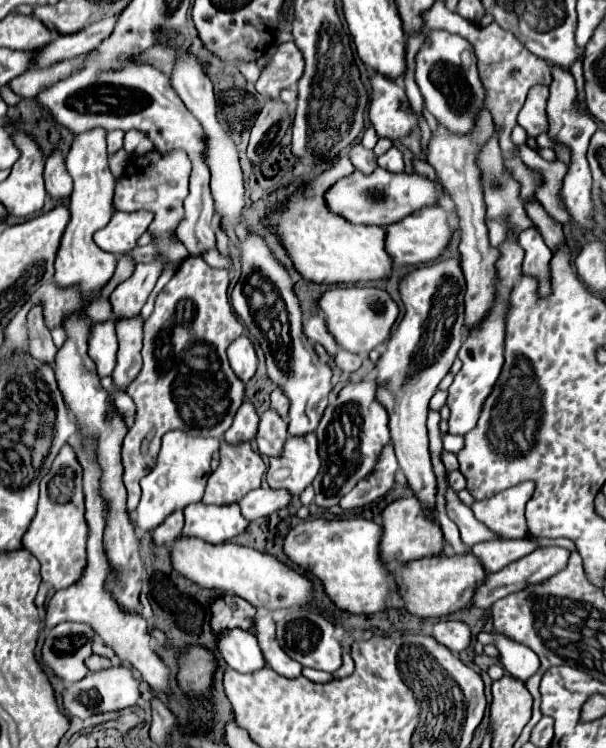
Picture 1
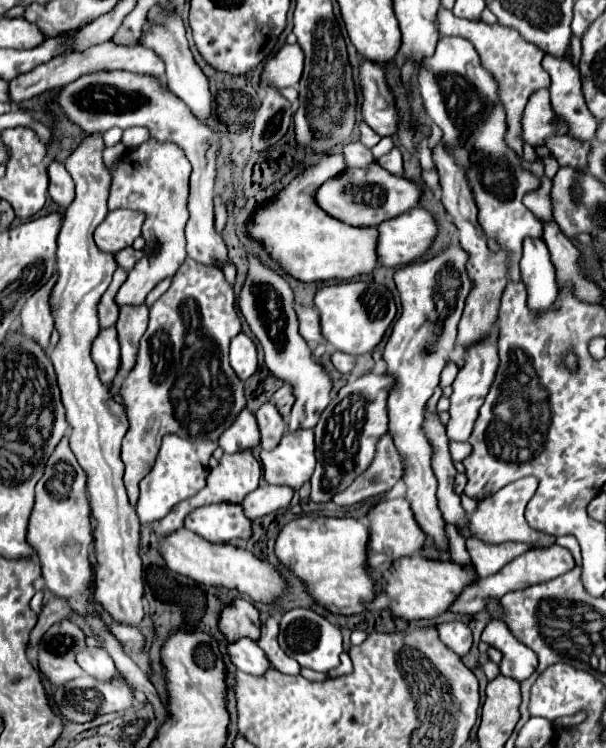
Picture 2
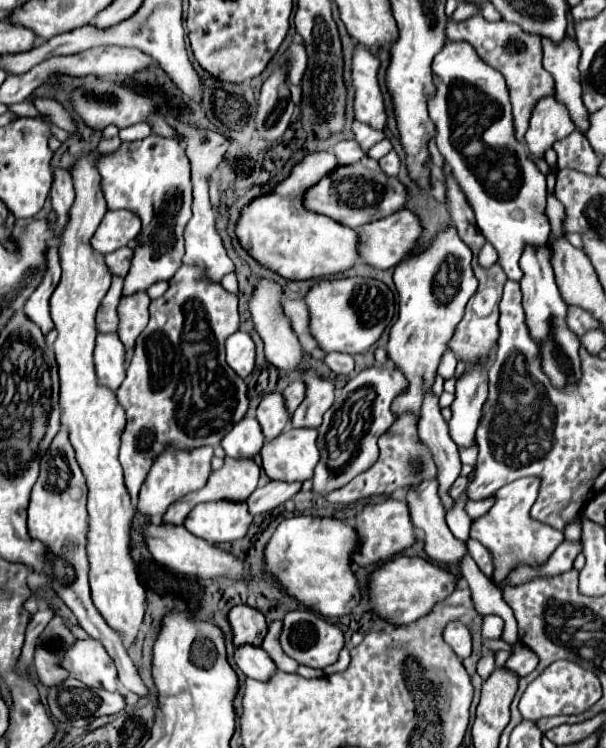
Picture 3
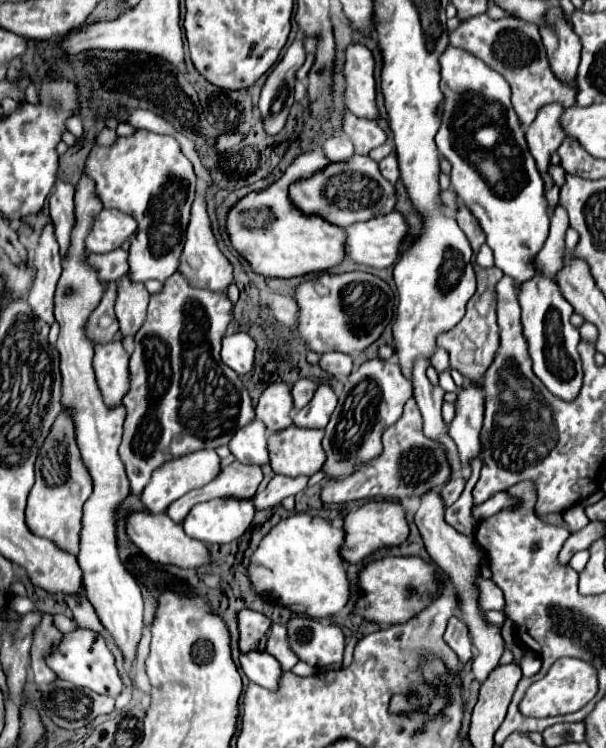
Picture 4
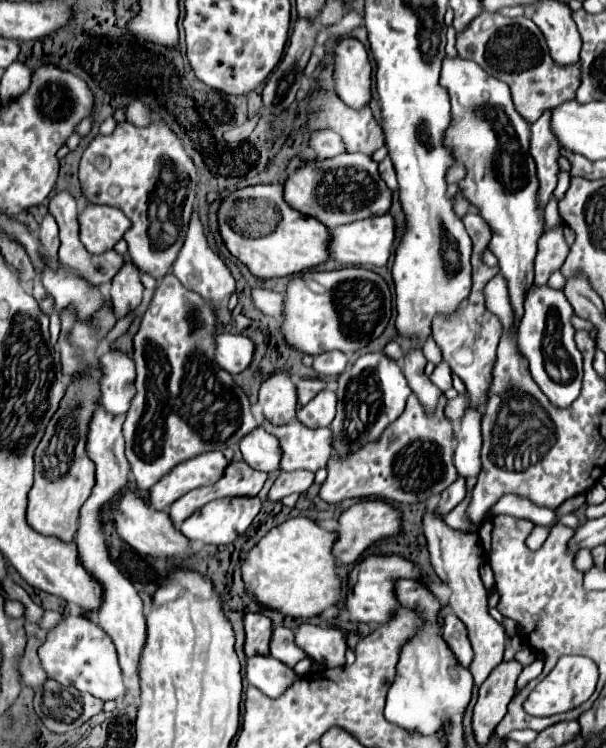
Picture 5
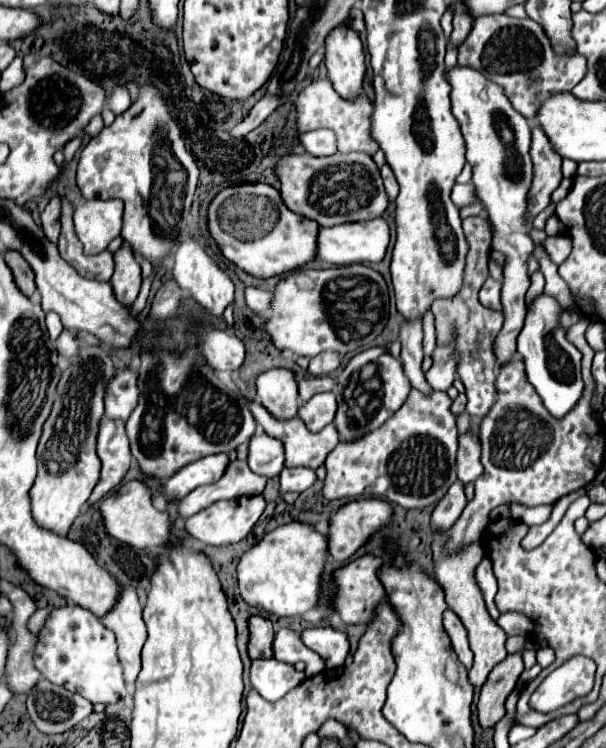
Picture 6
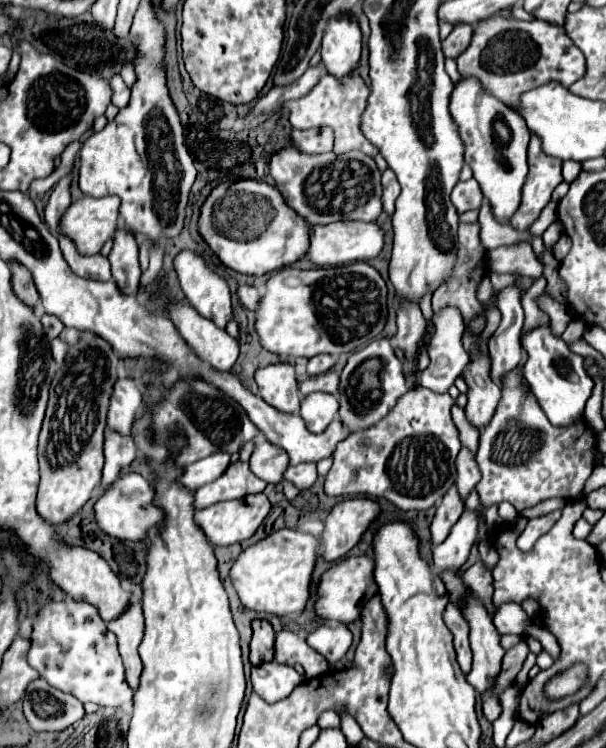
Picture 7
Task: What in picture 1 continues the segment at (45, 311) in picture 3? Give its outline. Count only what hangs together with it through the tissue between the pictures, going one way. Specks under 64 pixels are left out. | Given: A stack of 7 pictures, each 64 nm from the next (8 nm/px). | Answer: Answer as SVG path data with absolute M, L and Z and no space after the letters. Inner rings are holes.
M36 304L30 308L28 316L26 316L26 328L28 328L28 346L30 346L30 354L38 360L46 360L52 362L54 360L54 352L58 350L52 342L50 330L44 322L42 316L42 306Z

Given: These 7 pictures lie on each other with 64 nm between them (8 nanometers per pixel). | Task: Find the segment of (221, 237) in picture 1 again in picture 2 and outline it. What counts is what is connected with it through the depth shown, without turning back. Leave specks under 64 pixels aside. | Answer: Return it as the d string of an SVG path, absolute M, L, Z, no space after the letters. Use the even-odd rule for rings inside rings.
M215 195L214 201L214 214L215 214L215 228L221 234L227 222L226 202L220 195Z

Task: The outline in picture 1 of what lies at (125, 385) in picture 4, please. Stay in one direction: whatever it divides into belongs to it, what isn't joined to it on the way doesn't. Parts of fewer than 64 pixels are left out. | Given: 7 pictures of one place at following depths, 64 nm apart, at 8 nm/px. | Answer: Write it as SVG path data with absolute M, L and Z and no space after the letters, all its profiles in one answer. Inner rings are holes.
M110 320L98 324L98 328L94 328L94 336L90 336L90 358L94 360L100 378L112 374L116 366L116 350L118 342L116 342L114 322Z

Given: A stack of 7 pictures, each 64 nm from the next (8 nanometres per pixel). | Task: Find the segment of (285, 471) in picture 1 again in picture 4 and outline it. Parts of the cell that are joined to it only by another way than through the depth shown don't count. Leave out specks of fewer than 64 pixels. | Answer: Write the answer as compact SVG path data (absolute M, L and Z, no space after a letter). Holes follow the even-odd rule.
M294 424L280 432L272 432L268 436L272 470L286 476L316 474L326 462L322 438L324 430L310 430Z

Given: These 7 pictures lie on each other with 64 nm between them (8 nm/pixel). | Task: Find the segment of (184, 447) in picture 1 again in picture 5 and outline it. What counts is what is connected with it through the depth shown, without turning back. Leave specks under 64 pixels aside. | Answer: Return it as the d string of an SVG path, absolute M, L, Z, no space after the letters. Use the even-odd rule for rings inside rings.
M204 452L202 456L190 458L168 472L158 484L150 488L150 504L156 510L168 510L186 492L214 484L222 478L228 460L222 452Z

